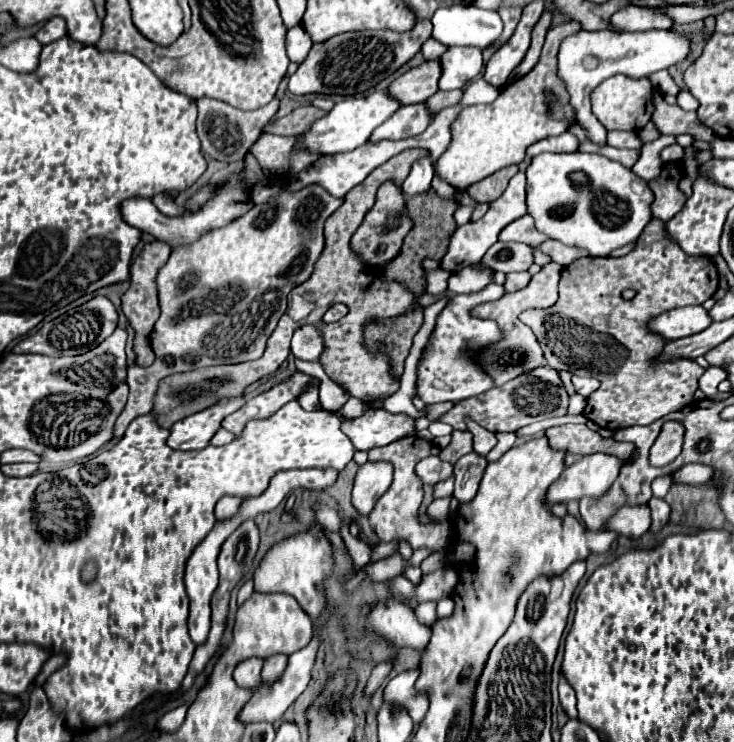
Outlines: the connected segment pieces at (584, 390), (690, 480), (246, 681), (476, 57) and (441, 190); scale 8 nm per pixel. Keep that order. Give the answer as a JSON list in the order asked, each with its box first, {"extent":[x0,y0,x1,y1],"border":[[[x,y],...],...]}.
[{"extent":[572,377,600,397],"border":[[[572,377],[572,383],[576,387],[576,391],[584,397],[588,397],[592,391],[596,391],[600,387],[600,383],[592,377]]]},{"extent":[672,464,712,485],"border":[[[702,464],[684,465],[672,475],[675,483],[688,485],[702,485],[702,483],[708,483],[710,477],[712,477],[712,469]]]},{"extent":[234,657,262,687],"border":[[[250,657],[250,659],[244,659],[242,663],[238,663],[238,667],[234,671],[234,679],[240,687],[254,687],[254,683],[258,683],[258,679],[260,679],[260,671],[262,671],[262,659]]]},{"extent":[438,47,482,91],"border":[[[448,47],[440,57],[442,75],[438,81],[440,91],[462,89],[470,79],[482,71],[482,49],[478,47]]]},{"extent":[431,172,461,206],"border":[[[434,172],[434,177],[432,179],[432,183],[431,186],[434,188],[434,190],[436,191],[436,193],[443,199],[451,199],[453,201],[455,201],[458,206],[461,206],[460,202],[457,199],[456,196],[456,190],[448,185],[447,183],[445,183],[444,181],[442,181],[440,178],[438,178],[438,176],[436,175],[436,172]]]}]

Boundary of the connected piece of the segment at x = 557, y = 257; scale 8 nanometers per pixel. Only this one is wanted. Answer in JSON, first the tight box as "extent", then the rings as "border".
{"extent":[540,239,588,267],"border":[[[546,239],[546,241],[540,245],[540,251],[546,253],[552,261],[558,261],[562,267],[566,267],[568,263],[572,263],[572,261],[578,259],[578,257],[588,255],[586,251],[578,251],[578,249],[574,249],[574,247],[566,247],[562,241],[556,241],[556,239]]]}

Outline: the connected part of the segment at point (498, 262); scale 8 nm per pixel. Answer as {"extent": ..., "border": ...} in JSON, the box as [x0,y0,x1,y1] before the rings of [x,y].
{"extent":[482,241,532,273],"border":[[[496,241],[482,257],[482,265],[502,273],[526,271],[532,265],[532,247],[524,243]]]}

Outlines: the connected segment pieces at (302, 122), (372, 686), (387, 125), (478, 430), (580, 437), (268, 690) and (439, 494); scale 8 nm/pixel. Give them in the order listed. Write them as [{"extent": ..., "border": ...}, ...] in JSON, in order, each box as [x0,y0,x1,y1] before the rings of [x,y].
[{"extent":[266,105,324,137],"border":[[[304,105],[294,109],[290,115],[266,125],[266,133],[276,133],[276,135],[284,135],[284,137],[292,137],[298,135],[302,131],[306,131],[316,119],[320,119],[324,115],[322,109],[316,109],[312,105]]]},{"extent":[364,661,390,701],"border":[[[388,661],[378,663],[378,665],[374,667],[374,671],[372,671],[372,675],[370,675],[368,683],[366,683],[366,689],[364,689],[364,697],[366,697],[368,701],[372,699],[372,695],[376,693],[376,689],[384,683],[384,679],[386,679],[388,673],[390,673],[390,663],[388,663]]]},{"extent":[370,105,430,143],"border":[[[410,105],[410,107],[400,107],[392,117],[388,117],[380,127],[376,127],[370,135],[370,143],[378,141],[398,141],[398,139],[408,139],[414,135],[420,135],[426,131],[430,123],[430,111],[426,111],[426,105]]]},{"extent":[466,419,497,456],"border":[[[466,419],[468,430],[473,436],[473,450],[479,455],[486,456],[496,445],[497,439],[494,433],[480,427],[471,419]]]},{"extent":[546,425,634,461],"border":[[[560,425],[560,427],[550,427],[546,431],[548,445],[558,451],[574,453],[578,457],[588,455],[588,453],[608,453],[614,455],[622,461],[628,461],[634,445],[616,441],[614,437],[602,437],[600,433],[588,429],[586,425]]]},{"extent":[240,631,322,723],"border":[[[314,631],[314,637],[310,639],[310,643],[288,657],[288,667],[286,667],[284,675],[278,679],[278,683],[274,683],[274,685],[270,685],[270,687],[262,687],[262,691],[258,691],[258,695],[254,695],[254,699],[250,699],[250,703],[246,703],[246,707],[244,707],[242,713],[240,713],[240,717],[244,719],[244,723],[258,723],[258,721],[276,723],[276,721],[284,715],[284,711],[286,711],[286,709],[298,699],[298,695],[308,687],[310,677],[312,677],[310,673],[312,673],[314,659],[316,659],[316,653],[318,653],[320,643],[322,643],[322,639],[320,639],[318,631]]]},{"extent":[434,477,454,499],"border":[[[454,477],[434,485],[434,499],[442,499],[442,497],[450,497],[452,495],[452,489],[454,489]]]}]

